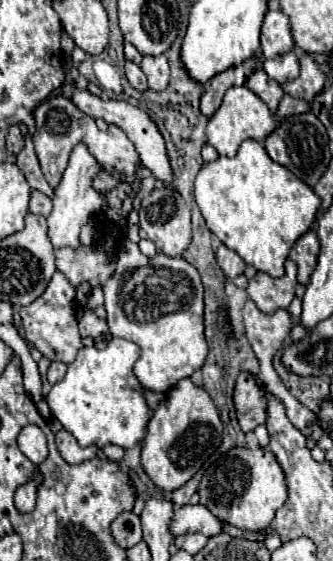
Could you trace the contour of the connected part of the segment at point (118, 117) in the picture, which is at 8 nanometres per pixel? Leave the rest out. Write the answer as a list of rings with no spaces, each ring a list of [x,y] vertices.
[[[76,91],[72,95],[72,101],[76,103],[76,107],[80,111],[84,111],[86,115],[90,117],[102,117],[106,123],[112,123],[116,127],[120,127],[128,139],[134,143],[136,147],[136,153],[140,155],[140,161],[146,169],[152,171],[152,175],[162,181],[164,185],[172,185],[172,179],[174,179],[174,173],[172,173],[172,167],[170,167],[170,161],[168,161],[168,153],[166,153],[166,143],[164,143],[164,137],[162,133],[158,131],[156,123],[150,119],[150,115],[146,111],[142,111],[140,107],[134,107],[126,101],[114,101],[114,99],[100,99],[96,95],[92,95],[90,91]]]

